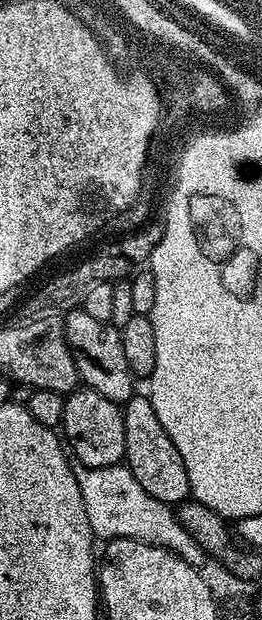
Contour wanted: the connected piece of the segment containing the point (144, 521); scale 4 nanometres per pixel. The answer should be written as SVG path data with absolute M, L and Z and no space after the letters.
M69 449L66 451L66 459L70 461L76 484L80 484L80 496L84 496L84 512L88 512L88 524L95 539L135 538L153 546L162 546L188 564L199 565L200 551L196 540L192 540L190 533L178 521L177 513L167 503L156 500L156 496L148 496L148 492L140 488L140 480L132 476L129 466L119 464L92 468L84 465L76 452Z

